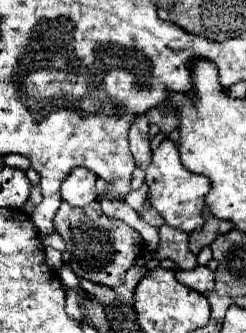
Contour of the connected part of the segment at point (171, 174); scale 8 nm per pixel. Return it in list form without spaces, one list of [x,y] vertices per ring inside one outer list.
[[[165,138],[157,150],[153,150],[151,164],[147,166],[147,184],[149,184],[149,202],[151,206],[163,216],[165,224],[179,228],[183,232],[193,232],[195,228],[203,226],[203,198],[211,188],[209,178],[191,174],[179,160],[179,150],[177,146]]]

